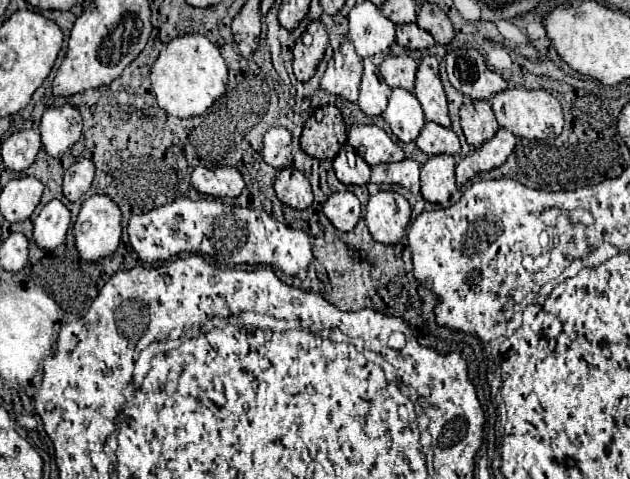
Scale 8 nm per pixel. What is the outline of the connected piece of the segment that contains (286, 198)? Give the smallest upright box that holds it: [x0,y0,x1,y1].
[275,166,313,210]

